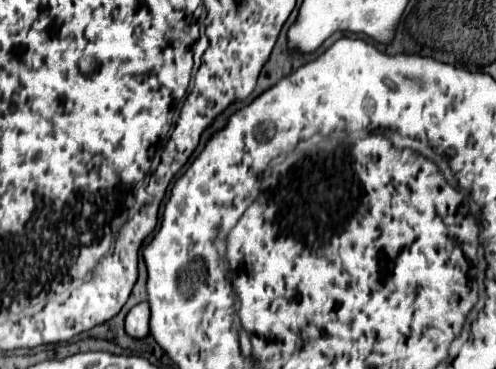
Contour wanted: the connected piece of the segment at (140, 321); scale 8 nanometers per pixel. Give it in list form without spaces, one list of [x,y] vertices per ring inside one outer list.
[[[142,302],[134,306],[126,316],[126,334],[132,338],[146,338],[150,334],[150,310],[148,304]]]

